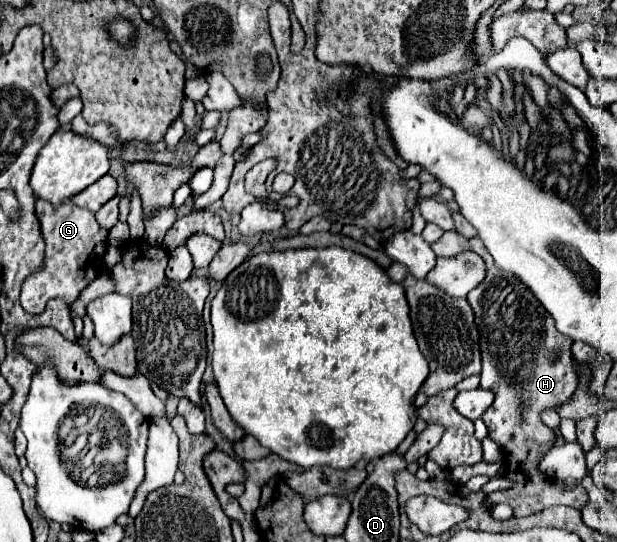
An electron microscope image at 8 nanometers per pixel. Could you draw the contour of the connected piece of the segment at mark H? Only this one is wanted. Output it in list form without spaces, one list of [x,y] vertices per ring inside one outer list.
[[[449,231],[443,233],[443,237],[435,241],[431,249],[439,257],[453,257],[469,249],[481,255],[487,265],[487,277],[467,295],[467,301],[475,311],[475,323],[481,333],[481,387],[495,393],[493,405],[483,413],[481,419],[489,429],[489,437],[503,447],[505,479],[513,481],[513,487],[489,493],[485,497],[485,505],[493,507],[499,503],[509,503],[515,517],[525,517],[553,505],[581,509],[589,501],[581,481],[573,481],[569,487],[561,487],[559,479],[547,477],[539,469],[541,445],[553,443],[557,439],[555,431],[541,421],[541,413],[545,409],[565,405],[579,387],[579,377],[575,375],[571,355],[573,339],[557,331],[551,313],[537,301],[525,283],[521,283],[513,273],[495,267],[479,237],[467,239],[457,231]]]

